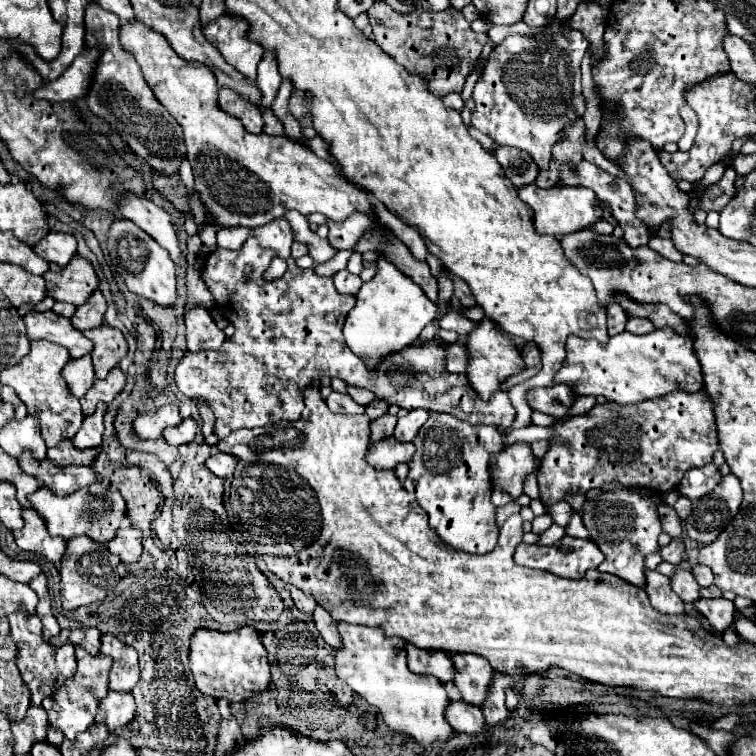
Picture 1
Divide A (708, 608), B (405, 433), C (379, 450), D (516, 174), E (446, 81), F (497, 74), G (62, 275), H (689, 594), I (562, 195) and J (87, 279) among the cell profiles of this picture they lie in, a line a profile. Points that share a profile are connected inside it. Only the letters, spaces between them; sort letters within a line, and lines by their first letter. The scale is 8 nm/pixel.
A
B
C
D
E
F
G J
H
I

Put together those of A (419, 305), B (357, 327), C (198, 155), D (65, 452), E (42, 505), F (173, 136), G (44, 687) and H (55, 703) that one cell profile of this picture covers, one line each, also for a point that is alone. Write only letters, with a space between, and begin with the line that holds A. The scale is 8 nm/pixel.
A B
C
D
E
F
G
H

